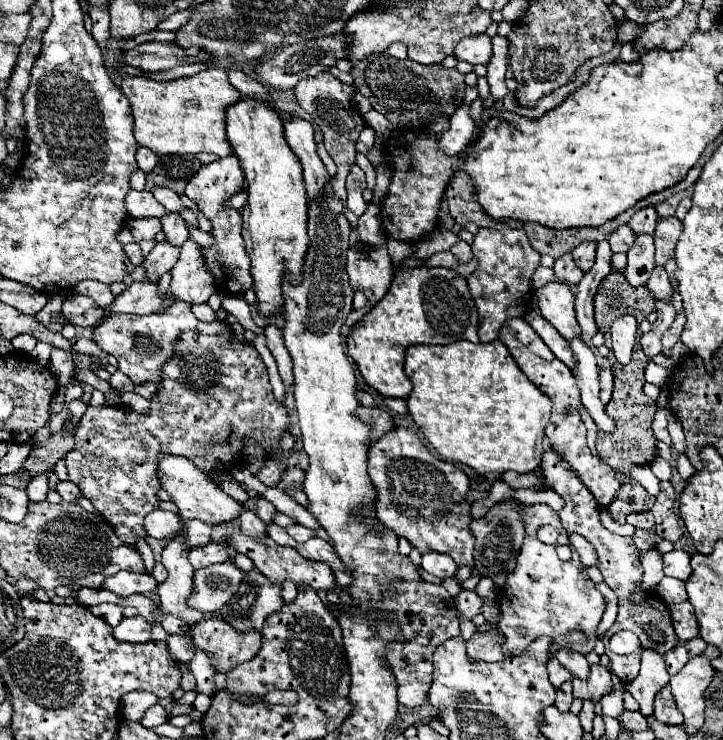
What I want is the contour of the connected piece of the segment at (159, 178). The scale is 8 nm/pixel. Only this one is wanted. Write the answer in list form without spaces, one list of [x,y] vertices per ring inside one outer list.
[[[164,155],[154,171],[148,173],[146,189],[152,191],[154,187],[168,187],[180,195],[186,187],[186,179],[196,173],[196,163],[198,161],[190,155]]]

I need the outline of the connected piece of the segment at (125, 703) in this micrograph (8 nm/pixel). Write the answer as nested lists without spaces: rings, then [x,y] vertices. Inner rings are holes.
[[[132,691],[122,697],[120,715],[126,721],[139,722],[147,709],[156,704],[158,698],[147,691]]]

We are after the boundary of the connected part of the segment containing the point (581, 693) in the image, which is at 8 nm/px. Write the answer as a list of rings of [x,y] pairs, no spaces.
[[[592,665],[588,679],[580,681],[578,677],[572,677],[572,685],[574,685],[574,697],[600,701],[600,697],[606,695],[608,689],[612,687],[610,671],[604,665]]]

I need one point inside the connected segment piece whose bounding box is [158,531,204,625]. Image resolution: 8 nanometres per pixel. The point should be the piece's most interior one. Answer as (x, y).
(172, 593)

